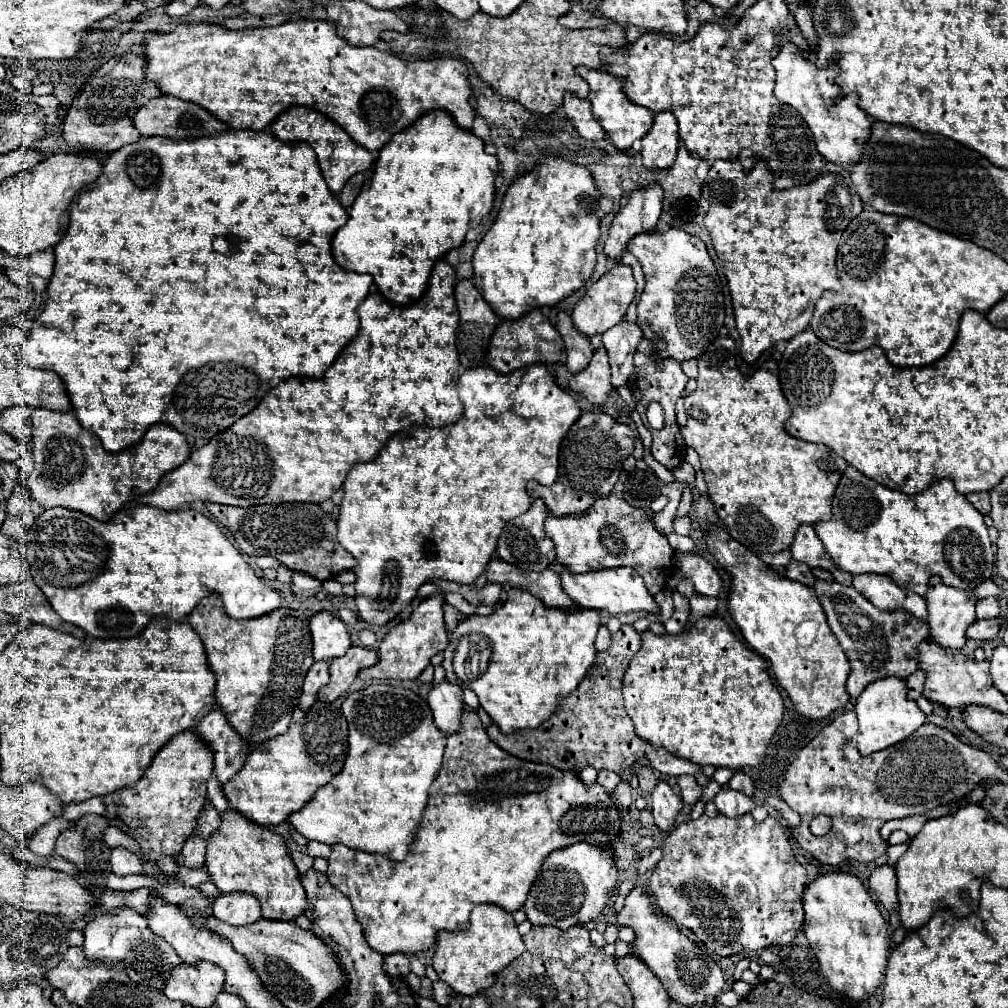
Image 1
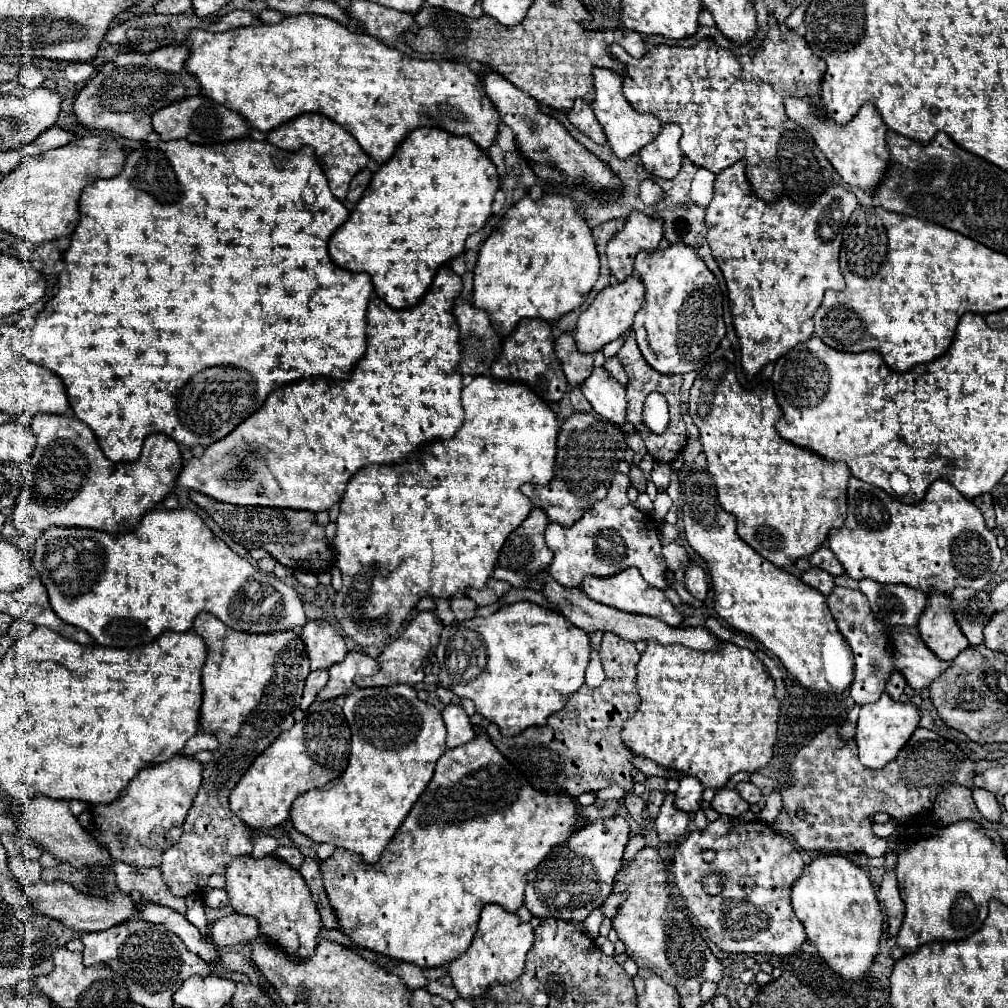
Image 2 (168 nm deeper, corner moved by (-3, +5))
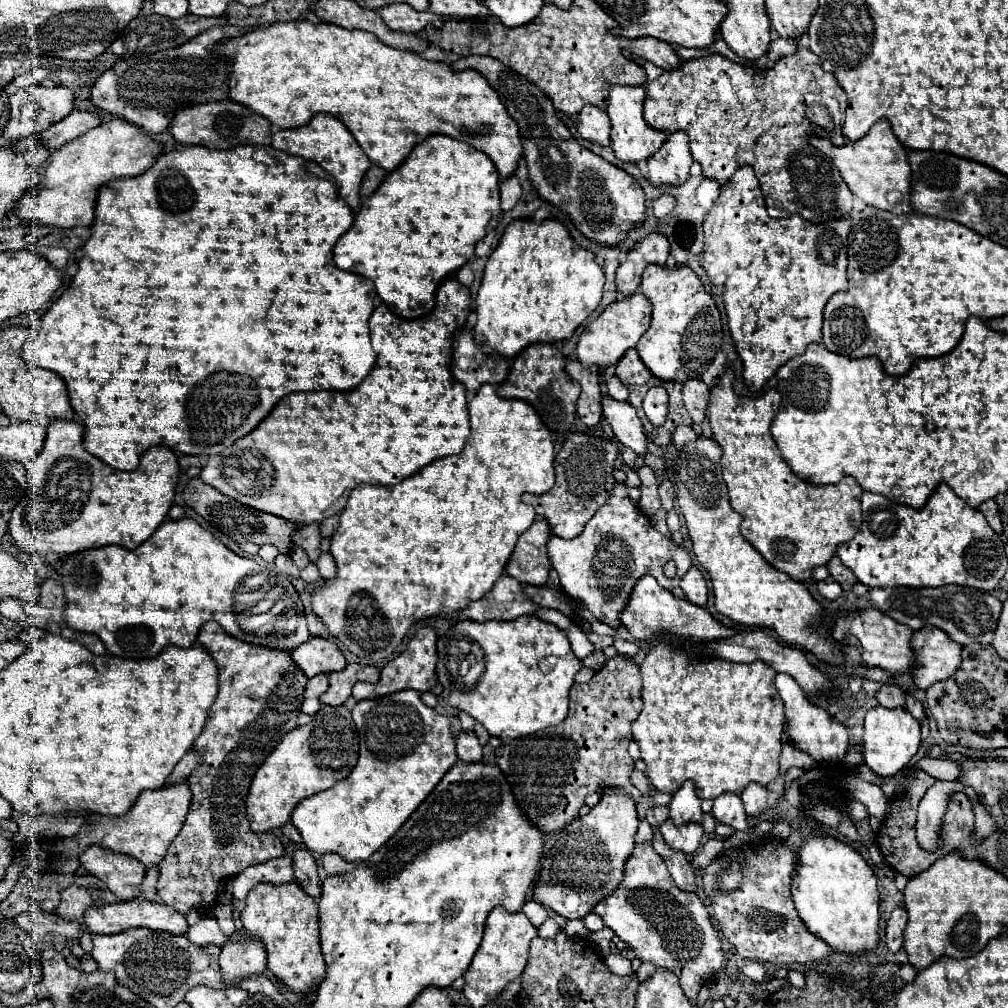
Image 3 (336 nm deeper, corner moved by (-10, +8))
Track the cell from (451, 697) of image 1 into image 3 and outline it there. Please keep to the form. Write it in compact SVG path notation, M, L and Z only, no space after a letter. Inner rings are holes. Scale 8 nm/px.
M462 730L456 738L456 754L464 762L478 762L482 758L482 746L474 732Z

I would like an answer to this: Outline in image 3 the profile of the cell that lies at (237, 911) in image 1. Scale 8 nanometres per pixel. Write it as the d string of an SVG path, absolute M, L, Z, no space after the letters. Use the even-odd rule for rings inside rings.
M252 936L228 940L220 946L220 968L224 972L224 986L236 986L242 978L264 972L266 950L262 940Z

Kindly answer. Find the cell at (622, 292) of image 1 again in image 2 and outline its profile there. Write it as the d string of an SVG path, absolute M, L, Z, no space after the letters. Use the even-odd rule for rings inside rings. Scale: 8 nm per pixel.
M629 277L623 283L617 283L617 285L603 289L595 297L591 307L577 321L577 327L573 331L573 339L575 339L577 349L581 353L595 353L595 351L603 349L607 343L623 337L631 329L633 317L637 315L637 309L641 309L641 305L643 305L643 297L645 297L645 289L637 277Z

